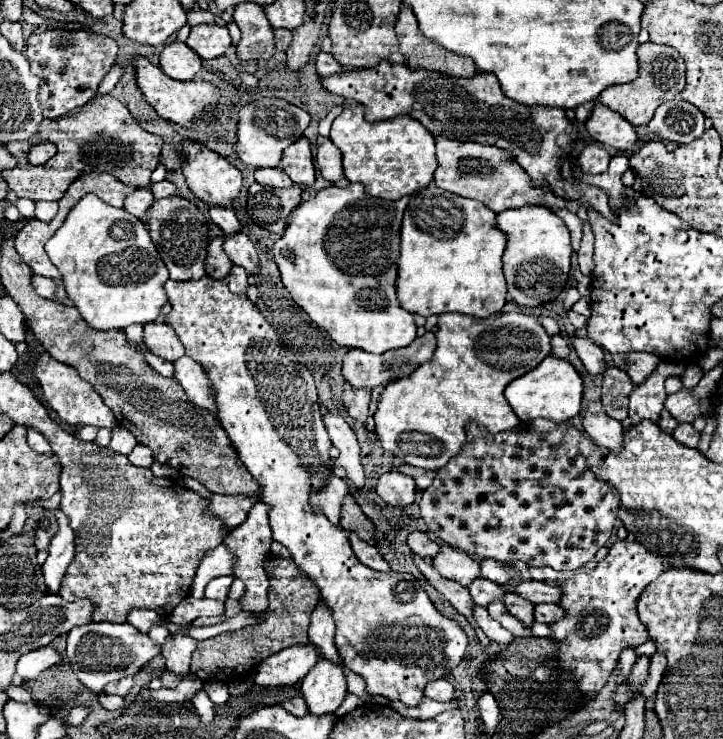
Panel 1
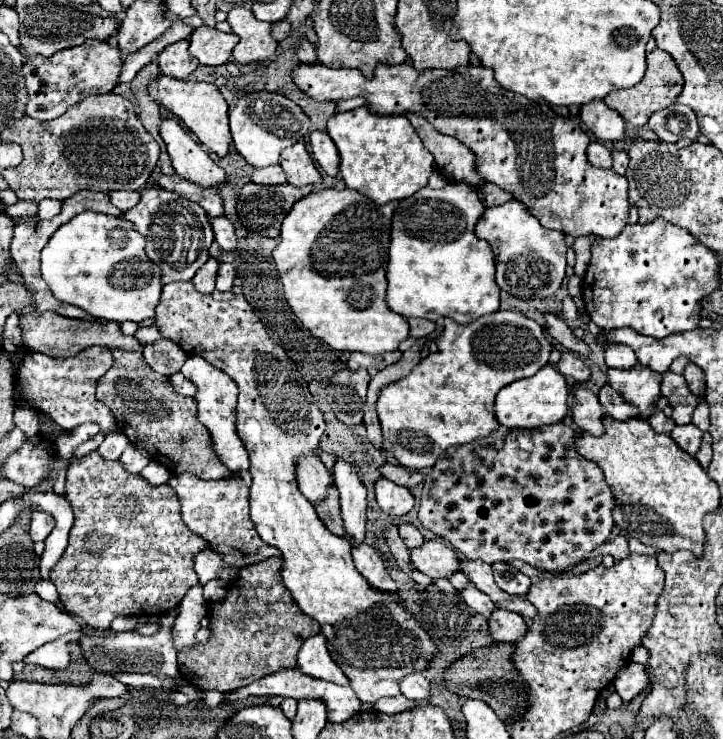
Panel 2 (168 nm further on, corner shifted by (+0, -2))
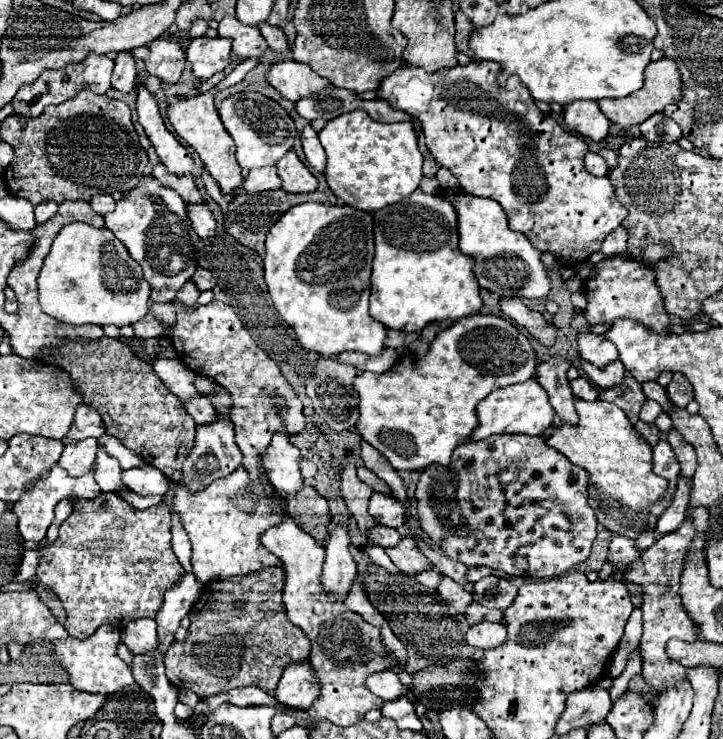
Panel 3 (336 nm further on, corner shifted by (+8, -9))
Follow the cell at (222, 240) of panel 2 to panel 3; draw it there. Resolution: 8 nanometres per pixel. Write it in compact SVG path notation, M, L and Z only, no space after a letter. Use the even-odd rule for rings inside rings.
M207 204L187 206L187 214L189 214L189 220L191 220L191 224L193 224L193 230L195 230L203 240L215 236L217 222L215 222L213 214L209 212Z

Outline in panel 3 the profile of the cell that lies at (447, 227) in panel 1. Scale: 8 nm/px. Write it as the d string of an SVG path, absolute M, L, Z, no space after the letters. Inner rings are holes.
M439 168L443 192L429 196L419 188L397 204L373 212L375 260L369 314L387 328L421 332L429 322L459 320L481 312L483 302L473 274L473 258L459 250L457 210L451 196L461 192L457 176Z

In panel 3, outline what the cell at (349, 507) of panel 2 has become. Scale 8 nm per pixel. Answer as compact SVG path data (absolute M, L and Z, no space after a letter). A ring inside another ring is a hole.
M333 524L327 540L327 556L323 564L323 588L337 598L345 598L351 580L357 574L357 564L349 552L349 528L347 524Z

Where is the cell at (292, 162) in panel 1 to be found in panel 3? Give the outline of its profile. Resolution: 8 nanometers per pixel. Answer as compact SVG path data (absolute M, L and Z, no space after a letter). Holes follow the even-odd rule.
M291 150L277 162L277 174L283 180L285 192L315 192L317 178L305 168L305 164Z

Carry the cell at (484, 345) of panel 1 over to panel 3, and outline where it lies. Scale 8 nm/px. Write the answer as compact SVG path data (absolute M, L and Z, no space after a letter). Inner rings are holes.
M493 314L461 318L435 336L429 352L423 358L412 358L410 353L406 353L399 359L399 368L395 372L363 372L355 378L355 390L359 394L357 432L373 448L377 448L397 472L419 472L429 464L449 464L455 446L467 442L479 424L475 406L501 386L527 382L537 370L537 354L529 338L521 334L509 320Z

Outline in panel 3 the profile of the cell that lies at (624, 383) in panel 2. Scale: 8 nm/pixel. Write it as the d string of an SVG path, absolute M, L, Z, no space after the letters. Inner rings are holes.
M581 356L579 358L579 366L581 370L585 372L585 376L601 390L609 390L609 388L615 388L619 384L623 384L625 380L625 366L621 364L621 360L615 360L615 364L609 364L607 368L597 368L593 364L589 364L587 360L583 360Z

